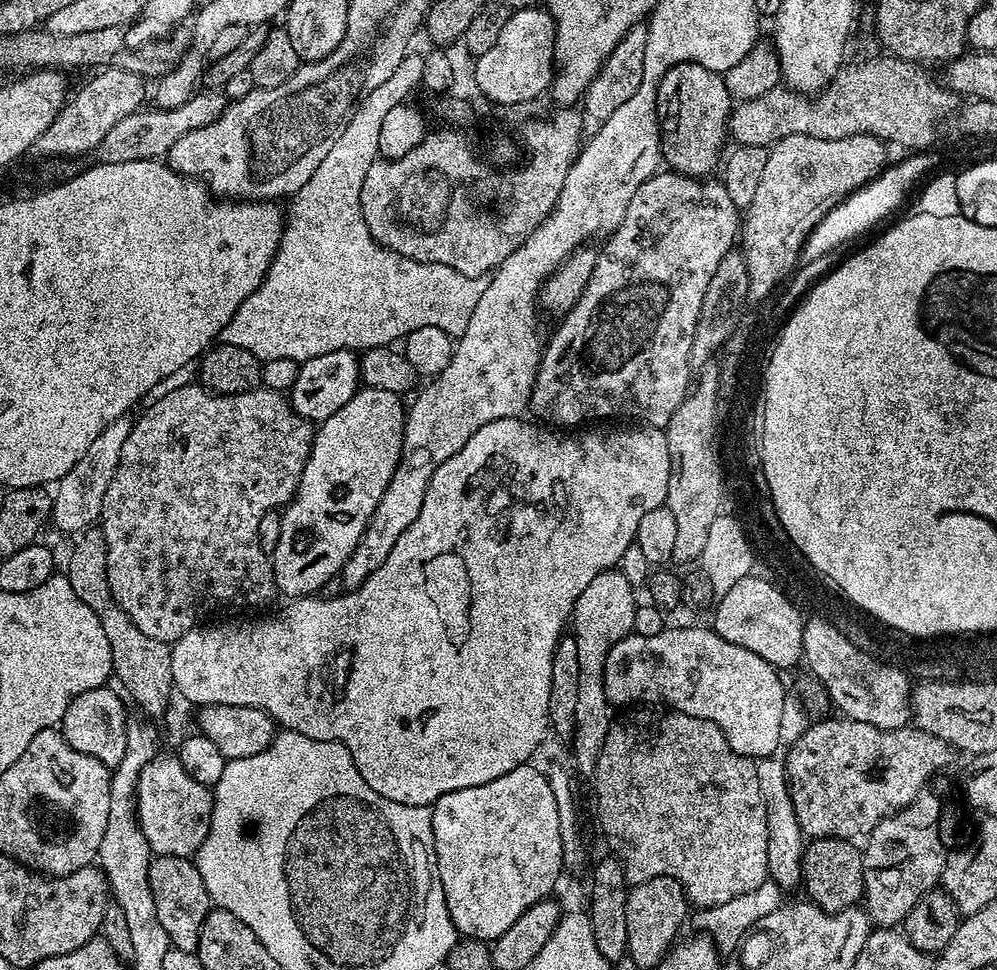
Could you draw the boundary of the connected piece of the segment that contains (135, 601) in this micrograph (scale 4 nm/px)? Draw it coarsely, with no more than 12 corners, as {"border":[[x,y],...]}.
{"border":[[196,382],[135,417],[108,581],[171,646],[278,596],[314,424]]}

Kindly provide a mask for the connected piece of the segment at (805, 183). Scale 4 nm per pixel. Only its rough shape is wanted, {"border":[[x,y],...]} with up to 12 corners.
{"border":[[791,136],[743,213],[755,296],[830,210],[889,167],[885,141]]}

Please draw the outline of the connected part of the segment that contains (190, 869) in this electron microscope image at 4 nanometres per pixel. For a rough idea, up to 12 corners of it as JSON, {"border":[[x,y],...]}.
{"border":[[195,859],[150,868],[171,947],[196,952],[214,905]]}

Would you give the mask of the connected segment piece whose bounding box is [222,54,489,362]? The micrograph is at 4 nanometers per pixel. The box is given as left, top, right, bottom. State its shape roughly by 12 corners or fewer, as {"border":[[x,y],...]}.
{"border":[[409,54],[286,208],[223,343],[261,362],[464,335],[489,277],[383,248],[360,209]]}

